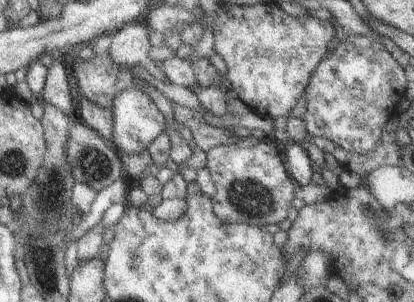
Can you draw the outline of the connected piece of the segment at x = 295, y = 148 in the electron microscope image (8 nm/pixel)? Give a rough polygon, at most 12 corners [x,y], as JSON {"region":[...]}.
{"region":[[290,138],[284,162],[301,188],[310,185],[318,169],[306,145]]}

